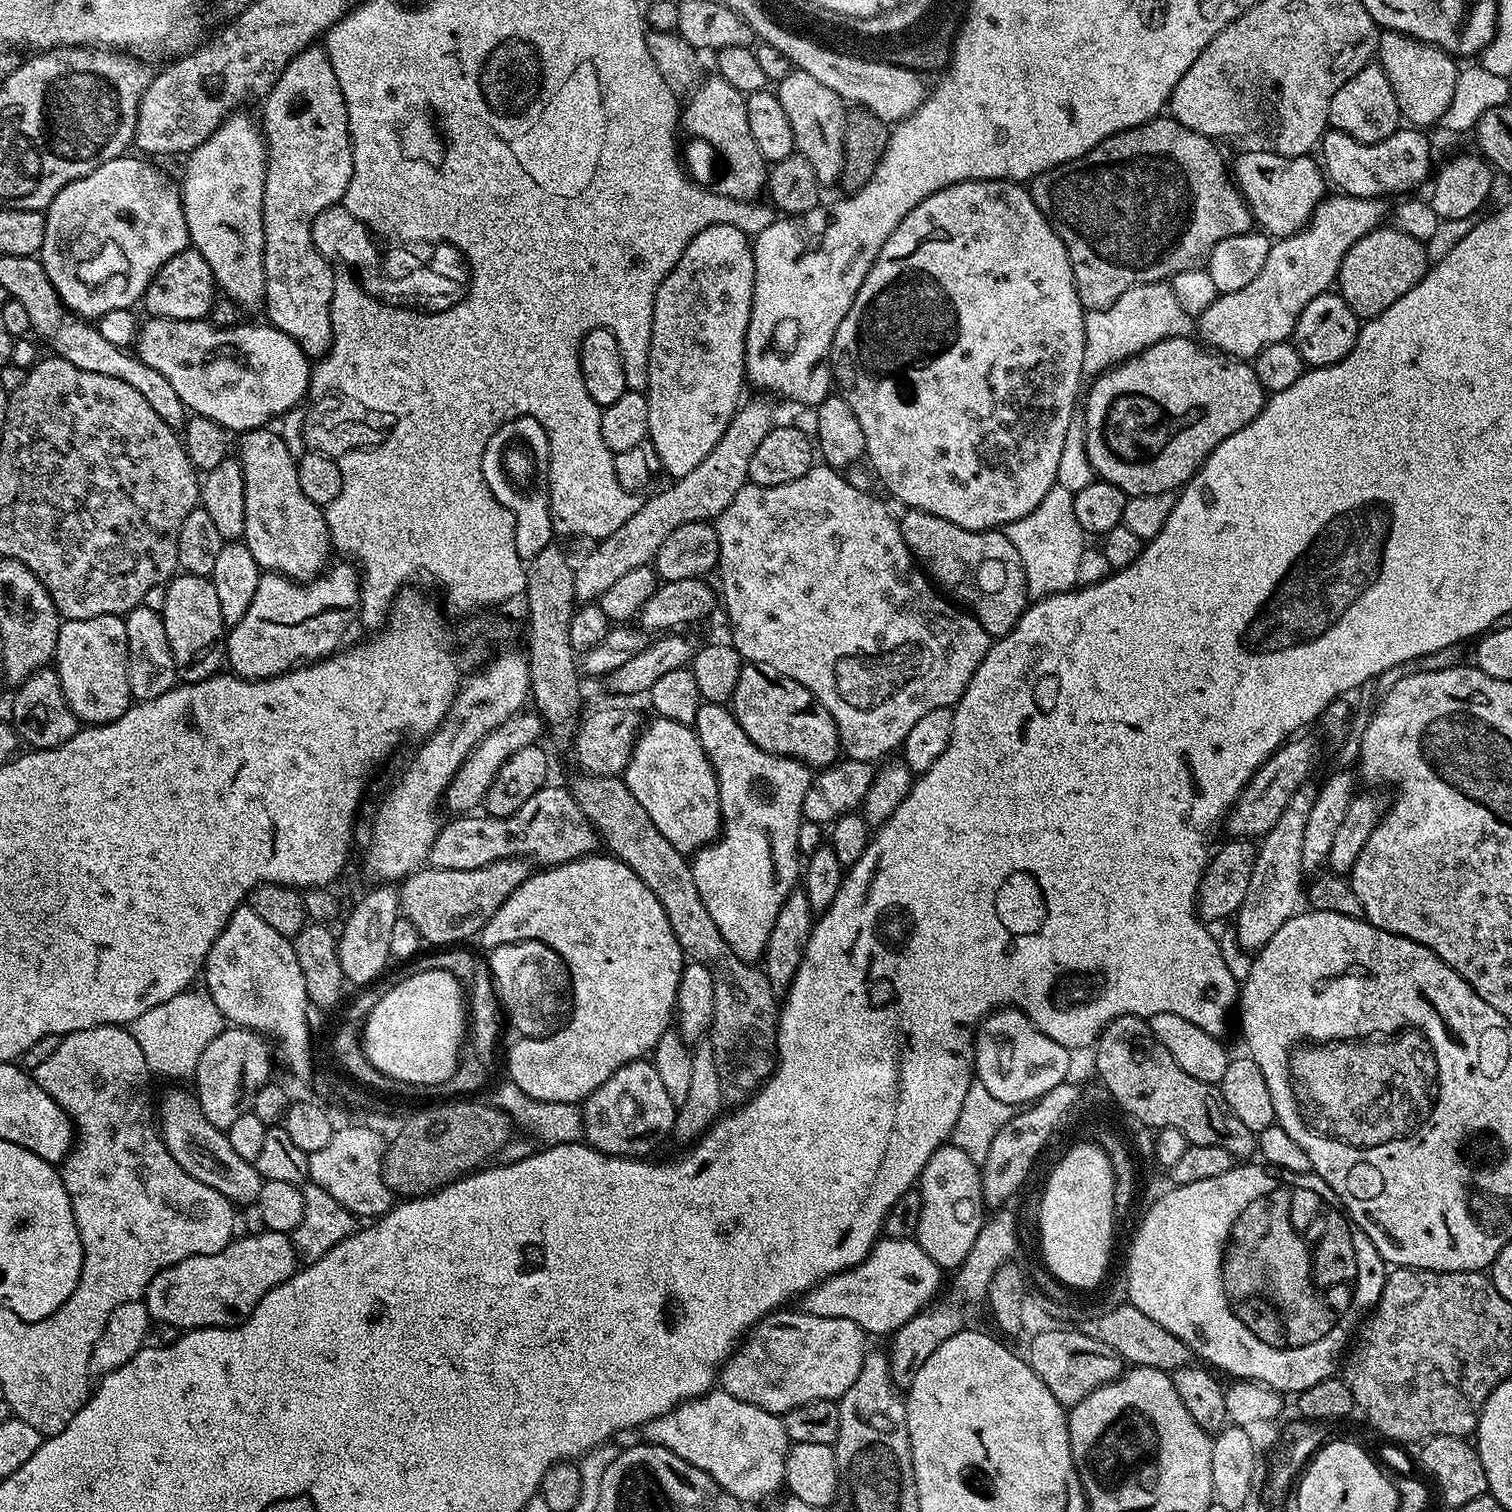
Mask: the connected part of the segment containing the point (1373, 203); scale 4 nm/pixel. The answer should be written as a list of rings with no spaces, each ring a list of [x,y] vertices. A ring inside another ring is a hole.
[[[1343,194],[1325,195],[1320,204],[1314,210],[1308,223],[1301,232],[1295,232],[1293,236],[1286,236],[1275,241],[1276,244],[1268,252],[1268,257],[1263,257],[1258,274],[1248,285],[1242,286],[1242,290],[1219,293],[1216,300],[1207,306],[1206,310],[1198,316],[1199,339],[1205,340],[1209,349],[1223,354],[1228,358],[1255,358],[1268,344],[1277,344],[1288,340],[1295,333],[1296,323],[1306,306],[1314,302],[1314,298],[1329,291],[1337,283],[1342,266],[1342,258],[1366,233],[1373,232],[1381,227],[1380,220],[1389,215],[1390,204],[1387,199],[1379,196],[1362,198],[1361,196],[1345,196]]]

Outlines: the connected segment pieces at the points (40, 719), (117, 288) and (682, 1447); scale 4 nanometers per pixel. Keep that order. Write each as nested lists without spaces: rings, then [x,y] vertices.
[[[47,666],[38,669],[32,676],[26,678],[24,683],[15,689],[16,697],[12,700],[12,717],[10,723],[16,729],[16,735],[29,749],[57,748],[82,727],[81,720],[70,710],[66,698],[62,694],[60,679],[55,667]]]
[[[134,154],[111,159],[90,175],[68,183],[45,211],[43,246],[38,258],[64,304],[87,320],[99,320],[116,309],[135,307],[154,274],[174,254],[189,247],[181,187],[152,164],[155,163]]]
[[[713,1390],[695,1396],[643,1425],[643,1432],[647,1443],[662,1446],[690,1462],[690,1466],[708,1472],[722,1490],[742,1502],[767,1501],[784,1488],[790,1441],[783,1419],[775,1412],[767,1412],[750,1402],[734,1398],[734,1394],[729,1392]]]

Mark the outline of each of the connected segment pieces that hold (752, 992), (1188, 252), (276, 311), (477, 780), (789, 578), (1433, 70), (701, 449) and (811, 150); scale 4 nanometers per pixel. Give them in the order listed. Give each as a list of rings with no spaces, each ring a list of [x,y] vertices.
[[[579,775],[570,783],[570,791],[578,806],[582,806],[582,814],[586,814],[595,835],[597,832],[604,839],[608,847],[605,849],[611,855],[630,866],[630,870],[646,882],[654,898],[662,902],[662,910],[666,910],[670,930],[674,930],[680,951],[691,963],[706,966],[714,978],[710,1043],[725,1105],[739,1106],[751,1100],[776,1070],[778,993],[770,986],[763,967],[738,958],[738,954],[730,950],[698,894],[689,857],[674,850],[674,846],[662,838],[662,830],[650,822],[650,814],[646,814],[642,802],[630,794],[624,779],[620,776]]]
[[[1161,114],[1155,120],[1147,120],[1145,124],[1139,124],[1136,128],[1106,138],[1098,146],[1091,148],[1082,158],[1060,164],[1057,168],[1038,174],[1030,181],[1032,200],[1038,206],[1038,210],[1042,210],[1044,217],[1052,223],[1053,230],[1058,234],[1058,238],[1062,238],[1066,246],[1074,274],[1074,286],[1078,290],[1078,298],[1083,308],[1089,312],[1109,308],[1119,296],[1126,294],[1126,290],[1130,290],[1135,284],[1158,284],[1173,278],[1180,272],[1203,269],[1208,263],[1208,256],[1214,250],[1214,246],[1231,241],[1233,238],[1244,238],[1244,235],[1254,228],[1248,203],[1236,187],[1230,175],[1229,165],[1228,168],[1224,165],[1224,156],[1216,149],[1216,144],[1217,141],[1213,137],[1198,134],[1182,126],[1182,122],[1172,119],[1171,115]]]
[[[313,46],[303,48],[291,62],[282,70],[278,82],[269,90],[268,95],[262,101],[264,107],[264,120],[262,119],[262,131],[264,142],[268,146],[268,165],[266,166],[266,190],[262,198],[262,226],[264,227],[264,265],[266,266],[266,290],[264,291],[263,307],[268,308],[267,319],[272,327],[290,334],[294,342],[310,358],[323,358],[332,348],[332,295],[334,294],[334,282],[338,279],[337,273],[332,273],[333,265],[320,253],[318,246],[314,246],[312,237],[312,224],[316,216],[322,214],[330,206],[341,203],[346,194],[346,186],[350,186],[354,158],[352,157],[352,135],[348,129],[348,115],[346,114],[346,102],[342,98],[342,86],[338,86],[338,78],[334,74],[334,66],[330,66],[330,58],[323,47]]]
[[[528,710],[521,711],[519,714],[511,716],[506,722],[502,722],[470,753],[447,790],[447,811],[449,808],[452,814],[475,813],[483,805],[486,794],[490,790],[498,770],[506,762],[506,758],[510,758],[510,754],[518,754],[518,750],[537,743],[543,732],[545,735],[546,725],[544,721],[540,719],[539,715],[529,712]]]
[[[820,462],[802,474],[802,478],[794,478],[794,482],[786,482],[782,486],[758,486],[751,482],[744,484],[742,490],[734,494],[734,502],[730,502],[730,506],[726,506],[726,510],[722,510],[722,514],[714,521],[720,551],[718,588],[722,593],[722,608],[728,611],[728,624],[732,627],[730,643],[738,650],[741,661],[758,664],[777,676],[794,678],[794,682],[806,686],[806,690],[810,690],[810,694],[814,694],[814,698],[818,698],[818,702],[830,710],[840,732],[843,755],[850,760],[880,762],[892,754],[887,752],[895,748],[897,751],[903,745],[906,734],[910,734],[918,718],[930,714],[930,710],[952,708],[958,703],[970,678],[974,678],[982,658],[986,658],[990,637],[987,630],[976,621],[975,615],[945,599],[934,587],[933,581],[921,571],[902,538],[899,519],[886,510],[883,499],[875,500],[870,493],[855,488],[850,481],[840,476],[843,475],[837,469]]]
[[[1381,31],[1378,49],[1378,63],[1390,78],[1394,98],[1398,98],[1401,117],[1409,125],[1421,130],[1427,124],[1439,125],[1442,114],[1454,98],[1458,64],[1448,53],[1432,44],[1416,40],[1401,32]]]
[[[715,224],[699,232],[678,258],[672,273],[656,287],[646,385],[648,440],[655,459],[660,459],[669,477],[690,474],[706,454],[715,450],[742,403],[740,387],[746,384],[744,347],[753,294],[754,258],[749,233],[729,224]]]
[[[789,70],[786,78],[775,85],[776,97],[790,118],[790,130],[794,130],[796,152],[814,169],[821,186],[835,185],[842,174],[844,161],[844,114],[846,102],[834,90],[822,86],[813,76],[799,70]]]

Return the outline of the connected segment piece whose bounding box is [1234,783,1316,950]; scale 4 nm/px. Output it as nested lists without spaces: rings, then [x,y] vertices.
[[[1311,783],[1302,785],[1294,798],[1290,798],[1286,810],[1282,810],[1282,818],[1278,818],[1274,830],[1267,832],[1259,841],[1254,870],[1250,874],[1250,886],[1246,886],[1246,898],[1242,898],[1242,906],[1234,917],[1236,940],[1244,948],[1263,948],[1289,918],[1297,915],[1301,907],[1300,900],[1302,904],[1302,893],[1306,888],[1306,880],[1303,880],[1302,837],[1315,797],[1316,788]]]

